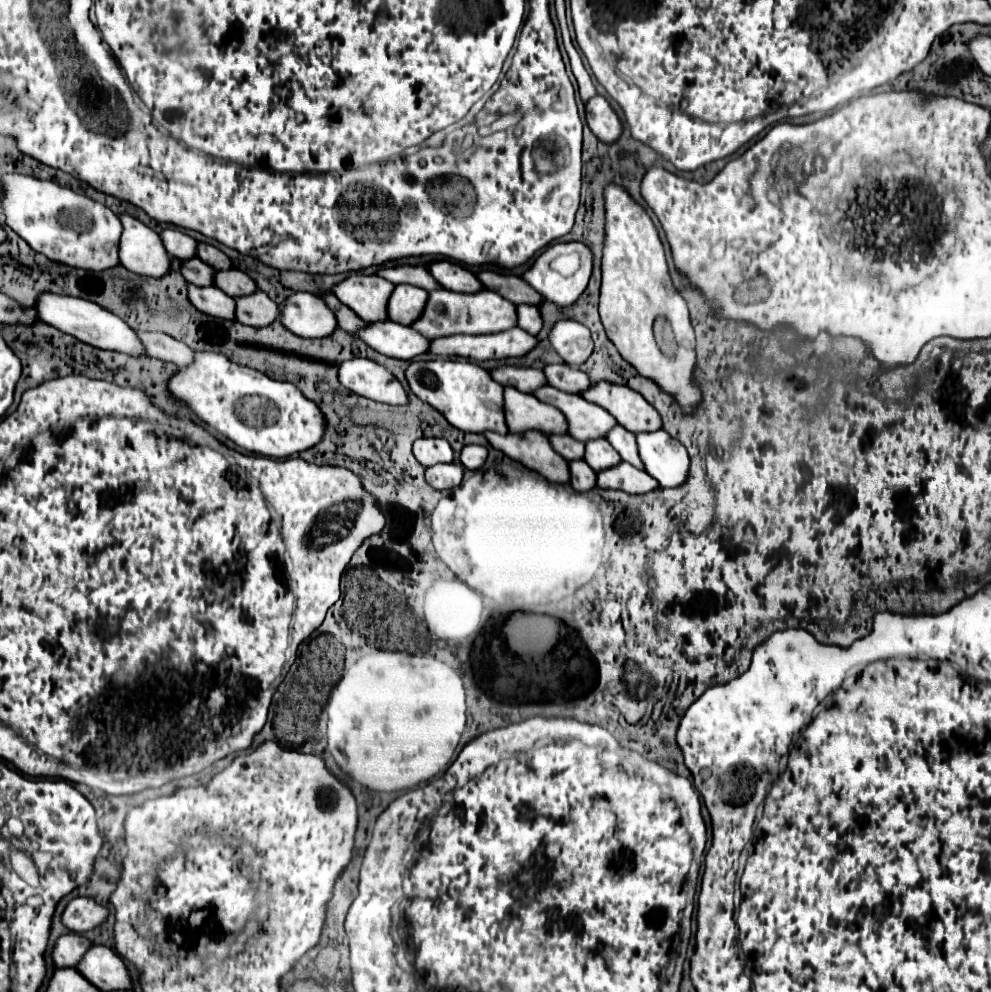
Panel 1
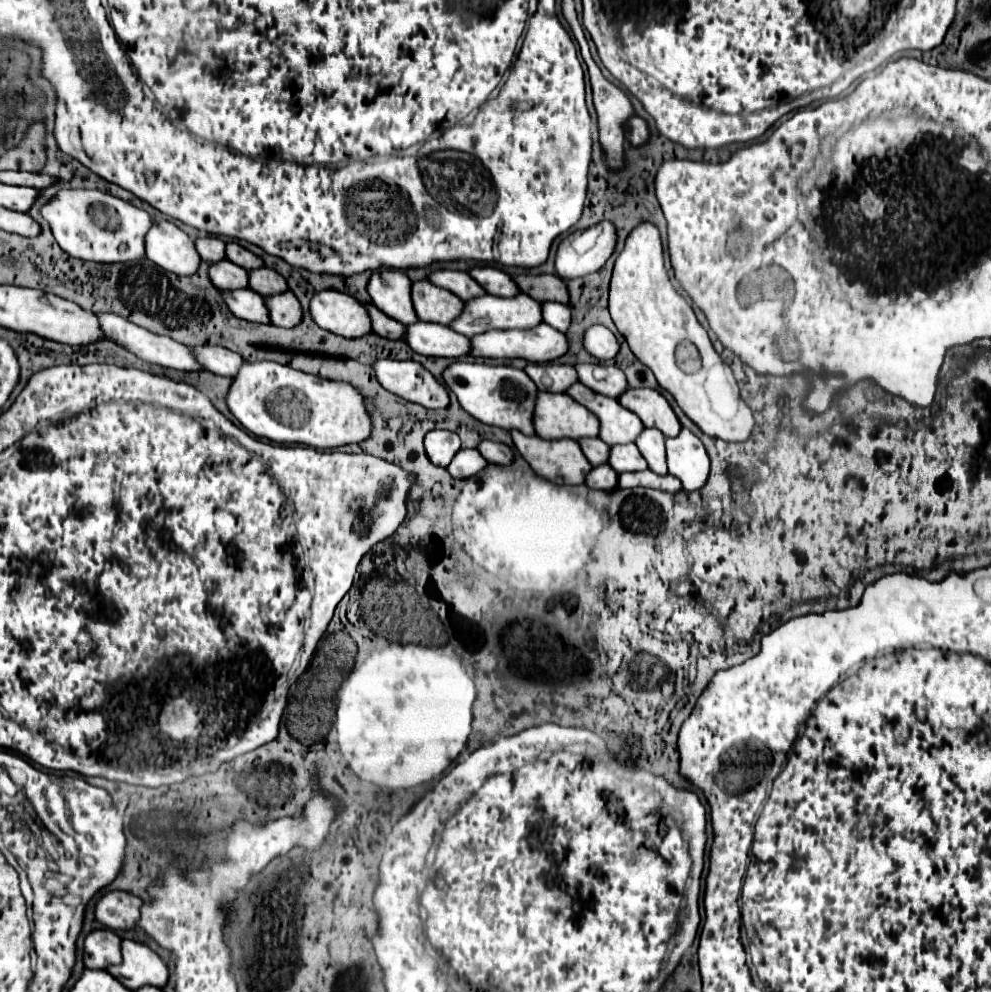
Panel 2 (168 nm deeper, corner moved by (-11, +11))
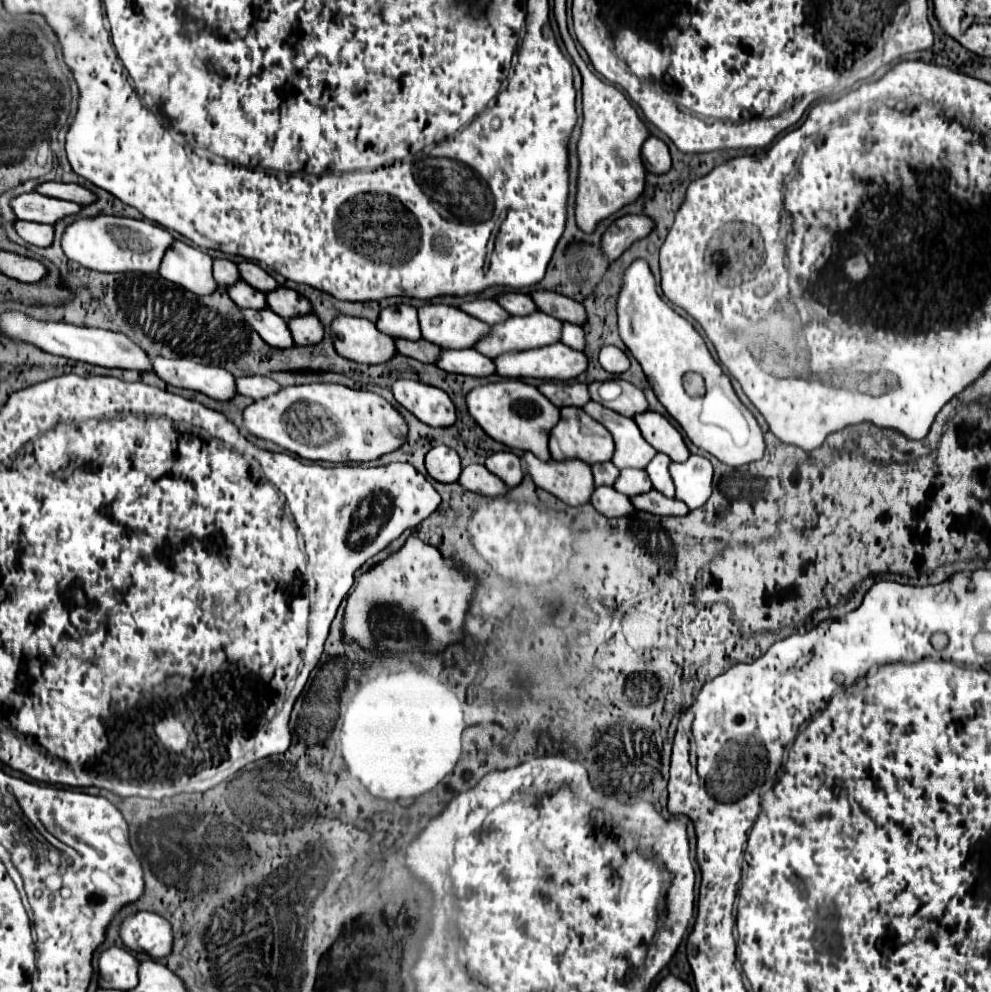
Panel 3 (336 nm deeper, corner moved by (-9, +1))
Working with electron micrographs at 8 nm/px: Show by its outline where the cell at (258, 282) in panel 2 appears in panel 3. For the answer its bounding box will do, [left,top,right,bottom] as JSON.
[265,287,311,319]

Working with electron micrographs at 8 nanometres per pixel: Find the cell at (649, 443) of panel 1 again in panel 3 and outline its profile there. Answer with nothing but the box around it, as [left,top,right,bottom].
[669,455,713,509]

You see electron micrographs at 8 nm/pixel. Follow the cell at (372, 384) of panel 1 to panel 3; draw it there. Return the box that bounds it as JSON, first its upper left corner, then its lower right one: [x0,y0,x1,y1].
[391,379,455,427]

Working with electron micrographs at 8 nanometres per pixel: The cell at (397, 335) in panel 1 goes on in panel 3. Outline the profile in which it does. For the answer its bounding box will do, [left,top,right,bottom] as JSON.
[435,349,495,377]

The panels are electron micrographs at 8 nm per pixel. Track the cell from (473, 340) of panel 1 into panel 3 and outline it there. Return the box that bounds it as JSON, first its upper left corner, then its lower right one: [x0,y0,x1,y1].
[493,343,585,381]

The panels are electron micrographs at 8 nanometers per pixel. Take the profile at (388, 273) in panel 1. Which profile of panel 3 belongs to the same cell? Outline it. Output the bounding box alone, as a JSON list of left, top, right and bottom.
[461,299,509,323]

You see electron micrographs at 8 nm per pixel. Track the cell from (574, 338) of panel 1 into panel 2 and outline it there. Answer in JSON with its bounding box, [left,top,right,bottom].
[583,325,619,361]

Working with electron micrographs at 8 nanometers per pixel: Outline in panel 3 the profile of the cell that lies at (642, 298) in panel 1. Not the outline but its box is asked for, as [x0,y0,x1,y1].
[617,259,765,467]

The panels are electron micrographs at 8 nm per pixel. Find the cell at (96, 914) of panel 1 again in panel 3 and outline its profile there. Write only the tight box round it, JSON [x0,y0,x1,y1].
[119,911,171,957]

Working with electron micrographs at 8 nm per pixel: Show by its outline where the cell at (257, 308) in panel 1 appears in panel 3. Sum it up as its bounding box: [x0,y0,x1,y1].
[287,315,323,345]

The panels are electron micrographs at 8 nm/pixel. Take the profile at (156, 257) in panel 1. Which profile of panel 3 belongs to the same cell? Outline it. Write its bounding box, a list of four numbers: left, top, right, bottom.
[159,241,217,295]

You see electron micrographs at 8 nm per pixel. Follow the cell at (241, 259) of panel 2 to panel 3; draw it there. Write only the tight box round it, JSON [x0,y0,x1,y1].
[237,261,277,293]

